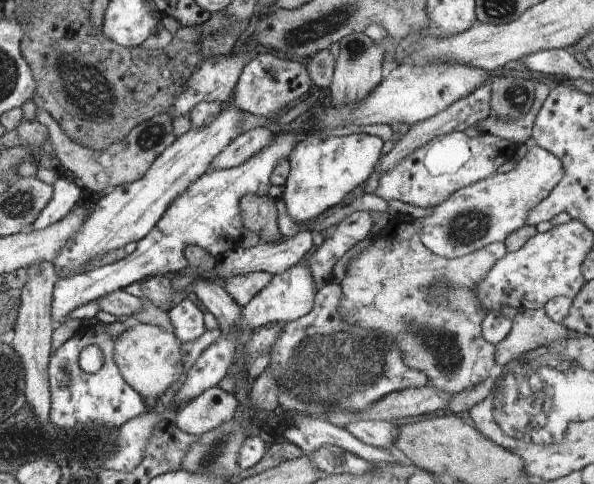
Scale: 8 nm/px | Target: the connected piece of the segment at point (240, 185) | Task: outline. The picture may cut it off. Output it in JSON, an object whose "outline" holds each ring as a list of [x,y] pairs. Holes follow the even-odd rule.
{"outline":[[[291,130],[287,134],[275,136],[269,146],[247,162],[230,169],[217,169],[211,174],[204,173],[199,181],[191,186],[160,218],[156,228],[147,237],[138,241],[136,250],[120,261],[95,268],[89,272],[76,274],[69,278],[59,279],[55,284],[52,300],[52,318],[56,326],[79,306],[100,299],[109,293],[124,289],[133,282],[144,281],[152,276],[167,276],[187,268],[187,248],[196,246],[213,259],[219,260],[227,252],[232,252],[241,244],[241,230],[244,218],[241,216],[239,200],[253,192],[259,196],[268,194],[271,188],[269,176],[275,170],[281,158],[288,158],[299,144],[298,132]],[[298,142],[298,143],[297,143]]]}

